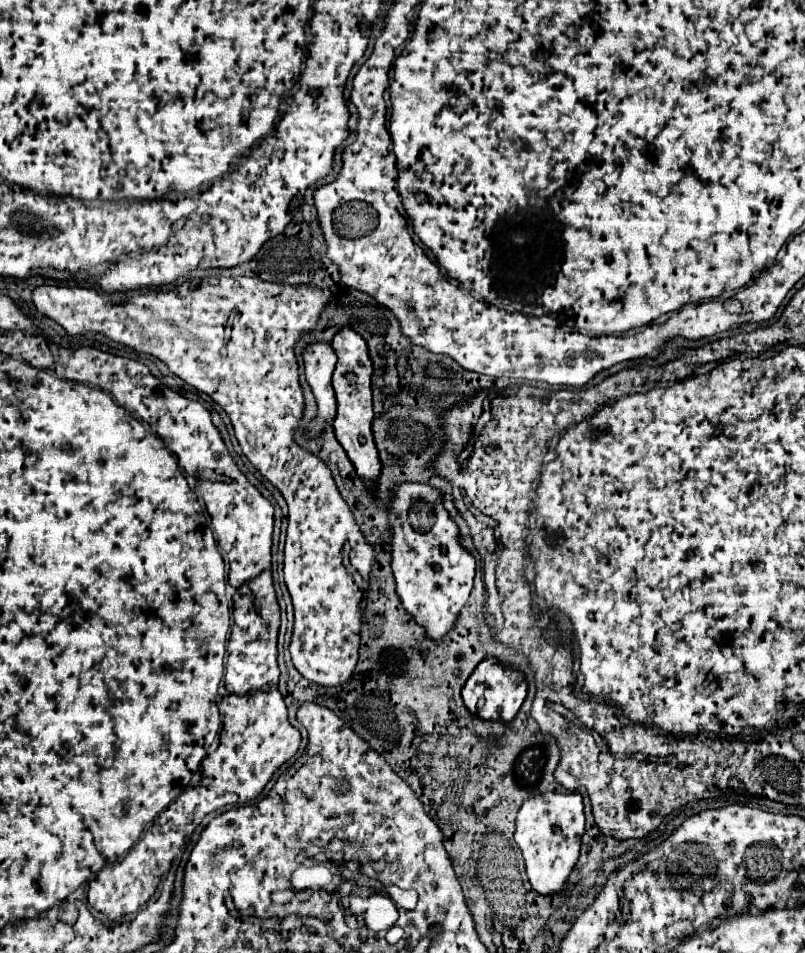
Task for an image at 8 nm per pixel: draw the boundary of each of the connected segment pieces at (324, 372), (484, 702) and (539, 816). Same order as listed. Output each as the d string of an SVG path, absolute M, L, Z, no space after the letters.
M314 343L304 351L304 373L306 381L312 387L312 393L318 403L318 417L314 423L308 425L310 437L316 437L322 433L324 423L334 419L336 401L334 401L334 389L330 383L332 371L336 365L336 355L330 347L330 343Z
M492 657L484 659L484 661L474 669L474 673L470 675L470 679L466 681L466 685L464 685L464 689L462 689L462 699L464 699L466 709L468 709L472 715L480 717L482 721L510 723L510 721L516 717L522 701L526 699L526 683L524 683L524 681L518 683L518 679L520 679L520 673L518 673L518 671L512 671L512 669L502 667L502 665L500 665L496 659L492 659Z
M544 793L524 801L516 817L514 841L522 849L526 873L534 891L544 897L556 895L568 881L578 857L580 839L584 835L584 805L580 793Z

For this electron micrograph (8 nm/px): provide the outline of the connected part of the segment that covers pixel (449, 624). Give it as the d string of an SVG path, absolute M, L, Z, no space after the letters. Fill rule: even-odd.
M402 483L394 491L396 499L392 503L390 513L390 527L394 533L392 539L392 571L396 579L396 591L402 599L402 605L414 621L424 627L426 637L440 641L444 639L454 627L460 617L462 607L466 605L470 591L472 591L472 579L474 579L474 557L458 545L458 527L448 517L448 511L442 507L440 491L428 487L426 483Z

